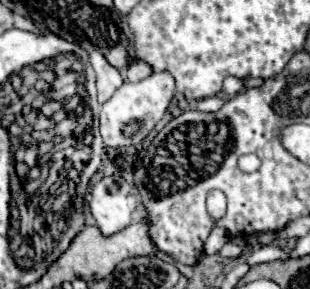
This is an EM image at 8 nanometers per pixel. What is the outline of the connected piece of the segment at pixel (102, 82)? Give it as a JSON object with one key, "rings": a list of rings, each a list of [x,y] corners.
{"rings":[[[98,51],[90,53],[90,63],[92,63],[94,73],[96,73],[98,103],[104,105],[104,101],[108,101],[112,97],[112,93],[124,83],[124,79],[118,73],[118,69],[114,69],[102,55],[98,55]]]}

